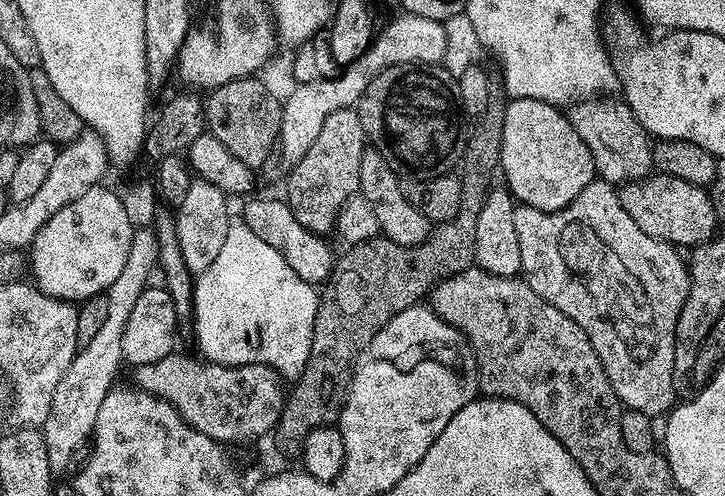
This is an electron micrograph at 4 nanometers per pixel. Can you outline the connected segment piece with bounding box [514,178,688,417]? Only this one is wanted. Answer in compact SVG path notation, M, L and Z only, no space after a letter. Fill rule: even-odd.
M599 178L592 180L590 186L586 186L586 190L582 190L582 194L578 194L578 198L574 198L574 202L570 202L570 206L557 212L543 212L534 206L520 204L514 210L514 227L518 234L518 246L522 249L520 271L523 279L527 280L528 285L534 290L534 294L546 298L546 302L550 302L550 306L562 310L562 314L566 314L566 318L570 318L574 322L578 322L578 326L582 326L586 338L590 338L590 342L606 370L606 378L610 378L610 386L617 398L620 399L621 405L651 417L665 415L678 400L678 393L674 386L674 342L676 341L676 323L688 297L688 264L685 257L683 260L676 253L679 251L666 241L650 238L650 234L646 234L646 230L642 230L642 226L638 226L638 222L634 222L634 218L630 218L630 214L626 214L617 189Z

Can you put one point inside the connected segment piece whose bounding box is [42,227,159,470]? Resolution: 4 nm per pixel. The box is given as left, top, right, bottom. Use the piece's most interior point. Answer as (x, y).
(92, 373)

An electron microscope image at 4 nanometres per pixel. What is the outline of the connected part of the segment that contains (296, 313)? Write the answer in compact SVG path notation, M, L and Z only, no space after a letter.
M242 222L229 223L222 251L206 271L199 273L194 287L190 323L196 331L203 359L213 364L219 364L221 360L253 360L255 364L303 366L310 358L314 314L320 301L317 289L298 278L298 274L286 266L286 258L282 258L274 246L262 242L250 226Z

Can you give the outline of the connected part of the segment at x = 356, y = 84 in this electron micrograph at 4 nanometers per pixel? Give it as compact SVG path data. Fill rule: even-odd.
M400 14L397 20L392 20L384 29L375 33L369 48L352 64L343 69L341 76L333 80L319 78L309 84L295 85L292 93L282 100L280 110L280 130L278 133L278 156L285 160L288 166L297 164L310 150L314 138L322 131L322 122L334 114L334 110L351 108L359 105L366 86L379 72L397 66L432 66L439 65L446 54L446 30L439 20L418 18Z

